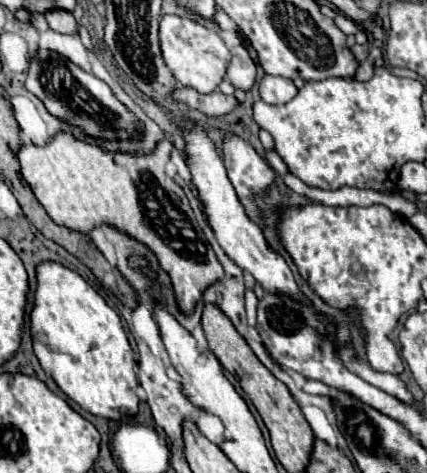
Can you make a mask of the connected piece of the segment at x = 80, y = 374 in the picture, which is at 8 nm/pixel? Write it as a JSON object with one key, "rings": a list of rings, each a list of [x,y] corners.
{"rings":[[[42,261],[36,267],[36,297],[34,309],[30,313],[30,333],[34,343],[34,353],[56,385],[82,409],[104,419],[120,419],[124,415],[136,415],[138,395],[136,395],[136,373],[132,347],[128,343],[126,331],[118,313],[108,307],[102,295],[92,289],[76,271],[64,267],[60,261]]]}

